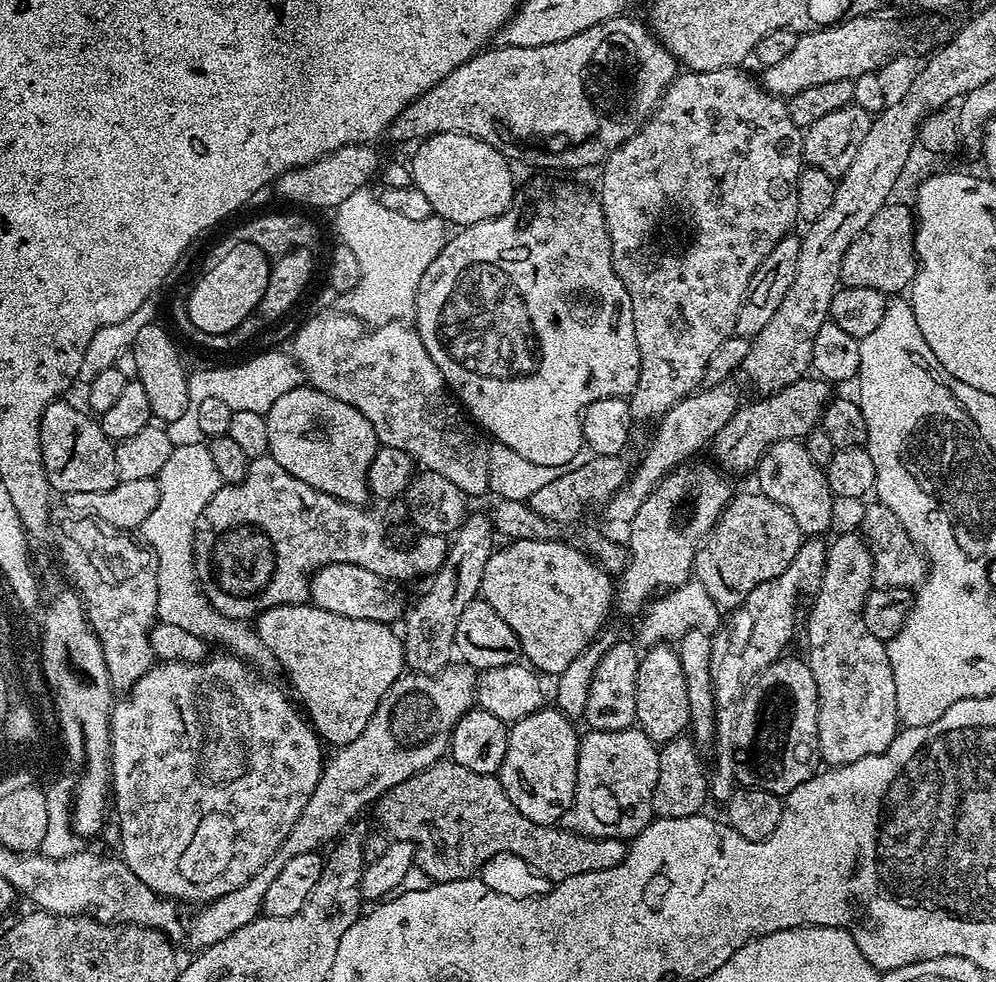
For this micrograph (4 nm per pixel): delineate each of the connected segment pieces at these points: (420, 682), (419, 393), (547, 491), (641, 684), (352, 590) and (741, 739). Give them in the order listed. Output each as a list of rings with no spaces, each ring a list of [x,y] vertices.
[[[450,662],[435,674],[408,670],[400,675],[390,690],[382,694],[374,714],[370,714],[370,722],[366,722],[366,730],[354,742],[337,747],[329,760],[327,757],[314,794],[310,794],[302,814],[298,814],[298,822],[294,822],[279,850],[245,884],[227,889],[199,909],[201,912],[192,920],[195,947],[203,950],[211,944],[221,944],[234,930],[242,930],[242,926],[261,915],[267,887],[290,858],[316,852],[319,844],[335,841],[366,804],[371,805],[389,789],[406,782],[406,778],[445,759],[454,726],[476,704],[477,687],[477,669],[463,662]]]
[[[343,310],[328,312],[325,316],[316,316],[313,320],[306,321],[305,324],[297,330],[296,341],[293,342],[292,348],[290,347],[290,352],[298,361],[304,373],[305,381],[307,381],[311,387],[317,388],[319,392],[325,392],[334,398],[338,398],[342,402],[346,402],[350,406],[354,406],[354,410],[358,410],[358,414],[362,414],[362,418],[366,418],[366,422],[370,422],[370,426],[374,430],[377,441],[379,441],[383,447],[406,450],[406,454],[413,456],[419,465],[421,463],[422,465],[420,466],[423,469],[433,472],[434,474],[442,474],[442,478],[450,478],[450,482],[454,482],[454,486],[458,486],[458,490],[462,490],[464,495],[469,498],[475,498],[475,496],[480,496],[483,492],[487,493],[489,491],[489,445],[487,443],[483,444],[483,442],[480,441],[481,433],[473,427],[463,407],[461,407],[461,405],[454,399],[448,384],[442,378],[442,374],[438,370],[438,366],[434,366],[434,358],[430,358],[430,354],[422,342],[420,333],[416,331],[415,327],[413,327],[411,323],[395,320],[389,324],[377,324],[375,326],[365,327],[365,325],[361,323],[361,321],[357,320],[355,316]]]
[[[624,454],[618,456],[593,455],[587,464],[576,464],[561,471],[554,478],[554,482],[546,482],[546,486],[541,486],[526,503],[532,508],[534,514],[540,514],[542,518],[553,520],[561,526],[572,524],[587,508],[601,509],[607,504],[608,499],[628,481],[630,463],[628,464],[626,457],[627,455]]]
[[[660,642],[641,655],[636,679],[636,724],[658,746],[685,735],[692,722],[690,698],[686,694],[686,678],[680,653],[675,647]]]
[[[327,564],[310,581],[310,600],[315,607],[327,612],[392,626],[406,612],[404,596],[396,588],[399,588],[397,581],[383,580],[378,574],[357,564]]]
[[[791,654],[775,660],[772,665],[748,685],[744,699],[738,705],[740,714],[736,718],[736,734],[732,748],[736,753],[730,756],[735,779],[746,788],[761,788],[785,797],[790,790],[802,786],[821,767],[820,743],[818,742],[818,682],[810,670],[807,659]]]

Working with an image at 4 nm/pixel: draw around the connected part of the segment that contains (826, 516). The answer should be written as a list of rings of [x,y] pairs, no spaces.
[[[779,440],[760,455],[754,469],[754,477],[760,485],[759,491],[766,498],[786,506],[804,534],[824,534],[832,524],[832,503],[834,497],[828,489],[824,468],[810,458],[803,442],[798,440]]]

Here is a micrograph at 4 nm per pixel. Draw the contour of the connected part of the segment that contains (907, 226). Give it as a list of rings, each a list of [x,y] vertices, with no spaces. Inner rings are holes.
[[[889,202],[885,204],[866,230],[850,242],[840,267],[841,281],[849,288],[869,288],[885,294],[900,294],[916,279],[916,218],[911,207]]]

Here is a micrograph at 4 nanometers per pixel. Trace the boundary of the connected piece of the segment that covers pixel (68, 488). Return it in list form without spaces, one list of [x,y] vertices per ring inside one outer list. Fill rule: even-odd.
[[[66,399],[53,400],[39,416],[42,466],[49,487],[60,494],[110,490],[118,482],[113,441],[100,428],[99,419],[93,418],[83,407],[75,408],[64,400]]]

